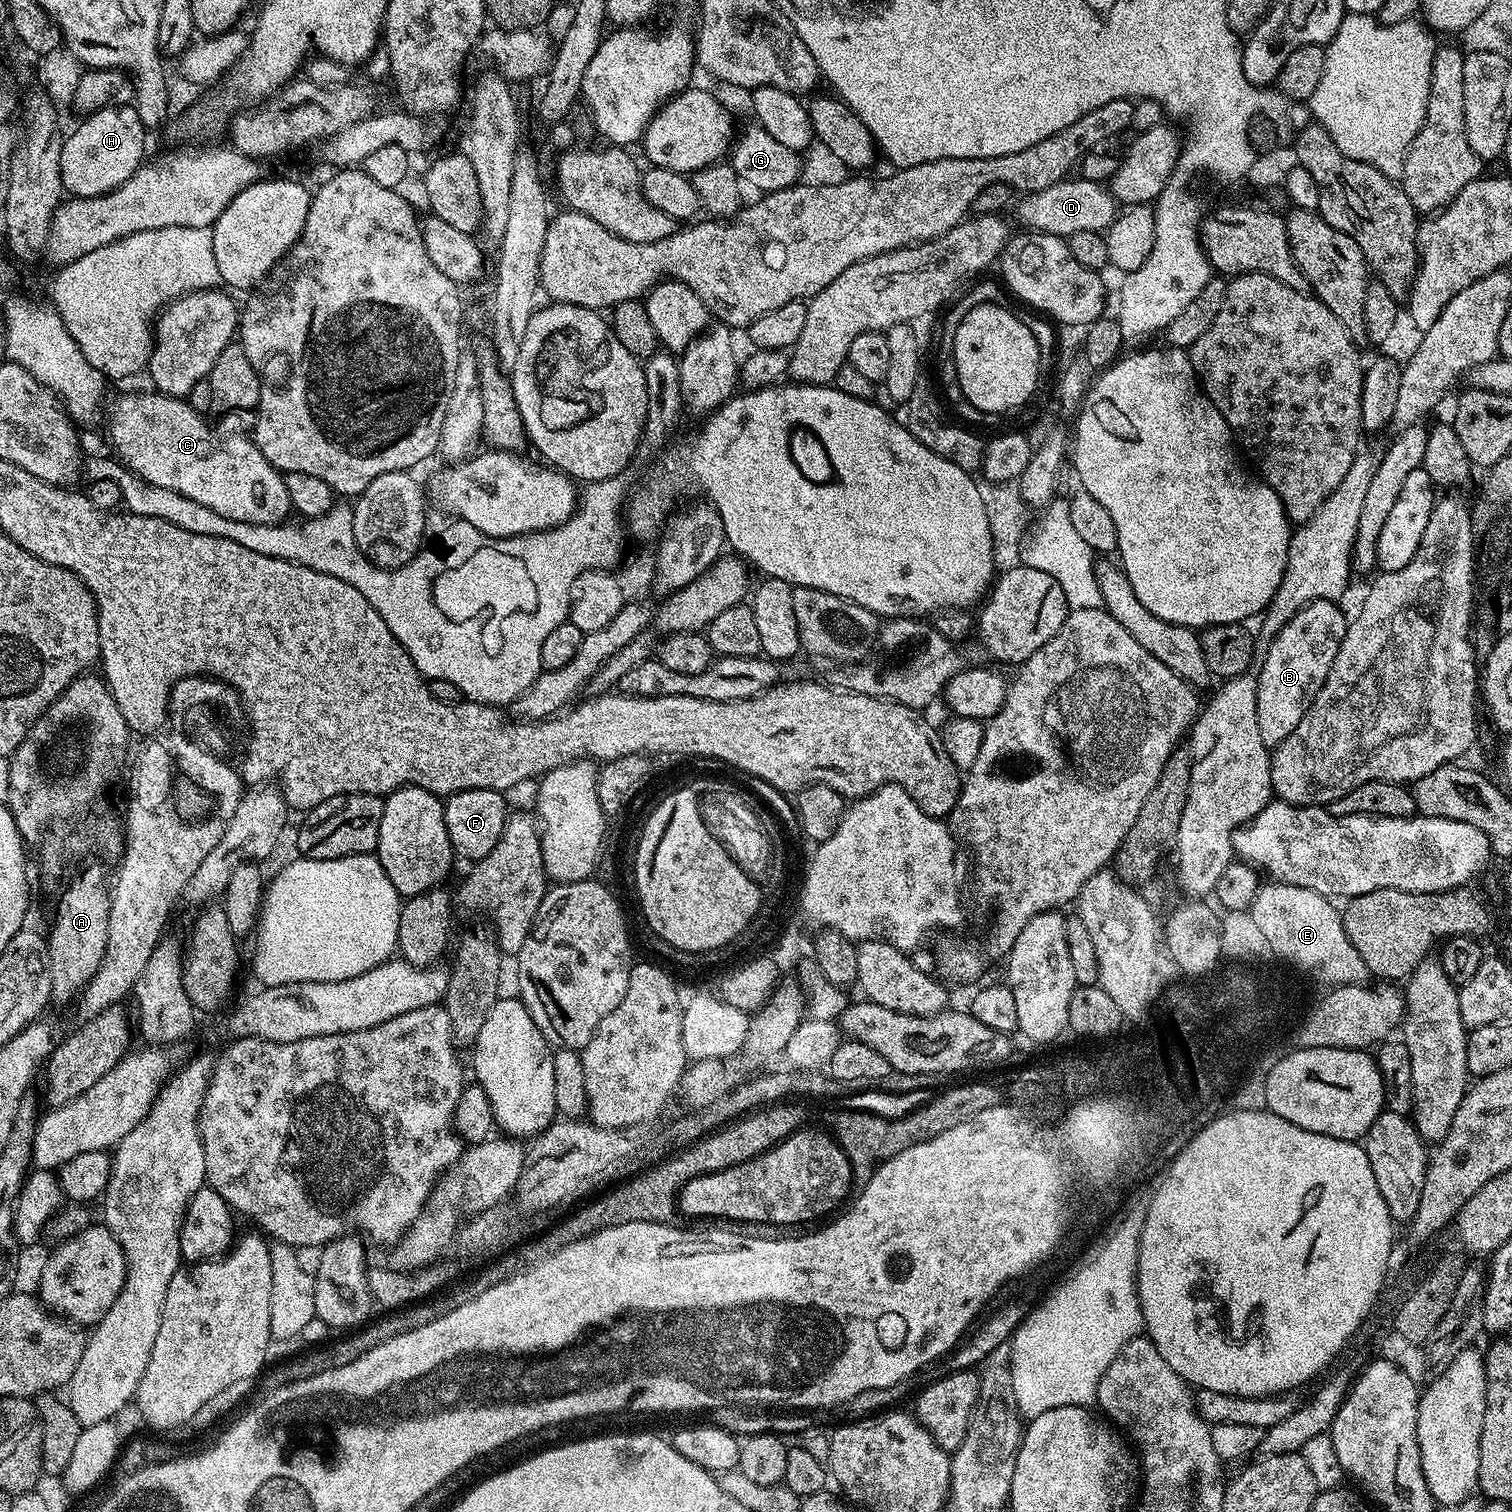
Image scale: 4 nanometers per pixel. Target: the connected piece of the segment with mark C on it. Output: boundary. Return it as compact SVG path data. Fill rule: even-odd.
M155 390L147 391L128 392L118 397L108 412L108 436L116 451L113 452L115 459L146 482L174 490L174 494L182 494L214 510L214 514L222 514L222 518L255 524L279 524L289 519L288 512L291 513L293 507L284 485L284 476L266 462L255 442L244 436L228 436L219 440L204 425L205 417L192 409L187 399L164 396Z

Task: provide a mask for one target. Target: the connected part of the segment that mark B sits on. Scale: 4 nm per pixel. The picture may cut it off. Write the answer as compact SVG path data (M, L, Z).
M1315 600L1310 602L1278 630L1273 640L1267 641L1264 661L1260 664L1260 672L1256 678L1256 713L1258 714L1258 731L1262 733L1262 742L1275 746L1285 740L1302 722L1306 710L1314 702L1318 690L1326 682L1326 674L1330 674L1330 666L1334 666L1334 654L1338 654L1338 646L1348 629L1349 617L1344 616L1341 605L1334 600Z

